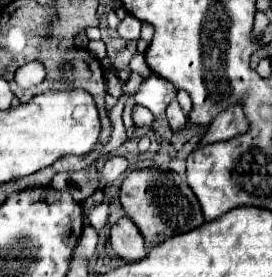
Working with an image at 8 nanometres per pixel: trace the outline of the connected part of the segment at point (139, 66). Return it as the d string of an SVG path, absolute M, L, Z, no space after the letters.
M143 54L133 56L133 60L131 60L131 70L133 70L133 72L139 72L143 78L149 78L149 76L151 76L151 70L147 68Z

